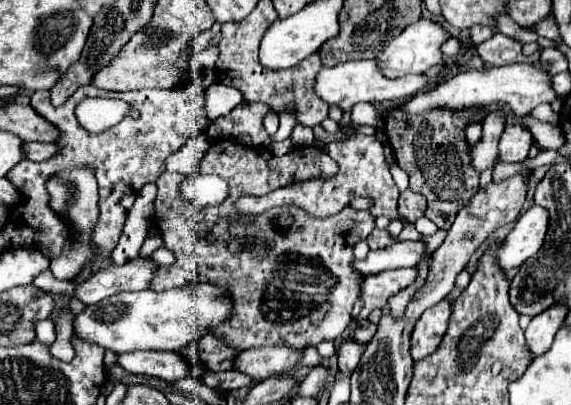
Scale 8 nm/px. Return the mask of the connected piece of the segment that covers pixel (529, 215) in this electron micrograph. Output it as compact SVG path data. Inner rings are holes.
M533 205L529 207L513 225L513 229L505 235L499 251L497 251L497 265L503 271L517 269L521 263L525 263L529 257L533 257L541 245L543 237L547 233L549 213Z

